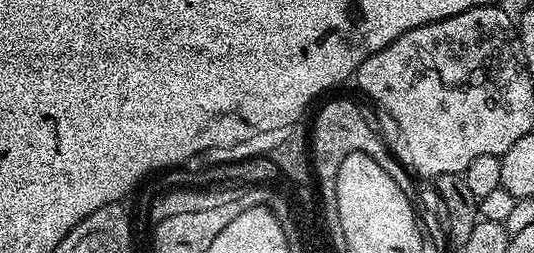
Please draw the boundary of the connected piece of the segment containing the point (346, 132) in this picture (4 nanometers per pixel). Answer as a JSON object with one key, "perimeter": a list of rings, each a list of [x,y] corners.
{"perimeter":[[[332,98],[310,122],[310,157],[314,182],[321,191],[336,187],[338,168],[351,154],[365,154],[381,164],[387,163],[388,150],[380,143],[376,130],[364,119],[364,114],[348,98]]]}

